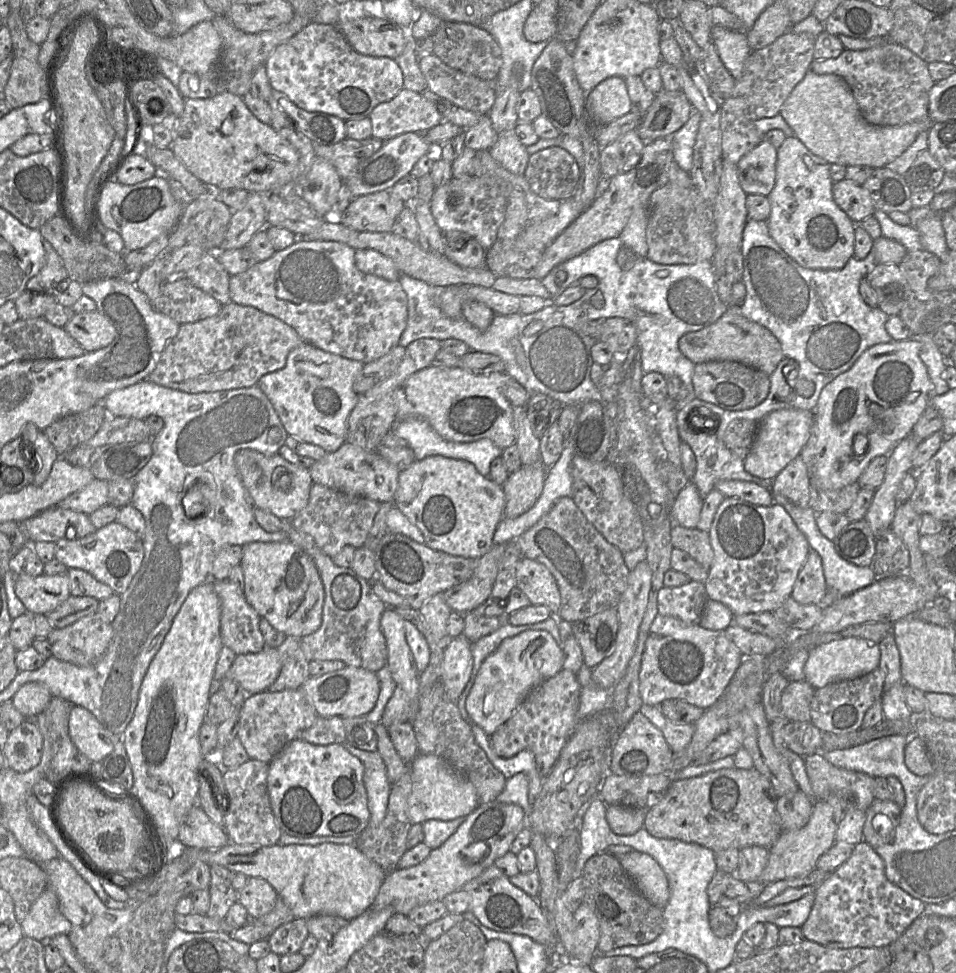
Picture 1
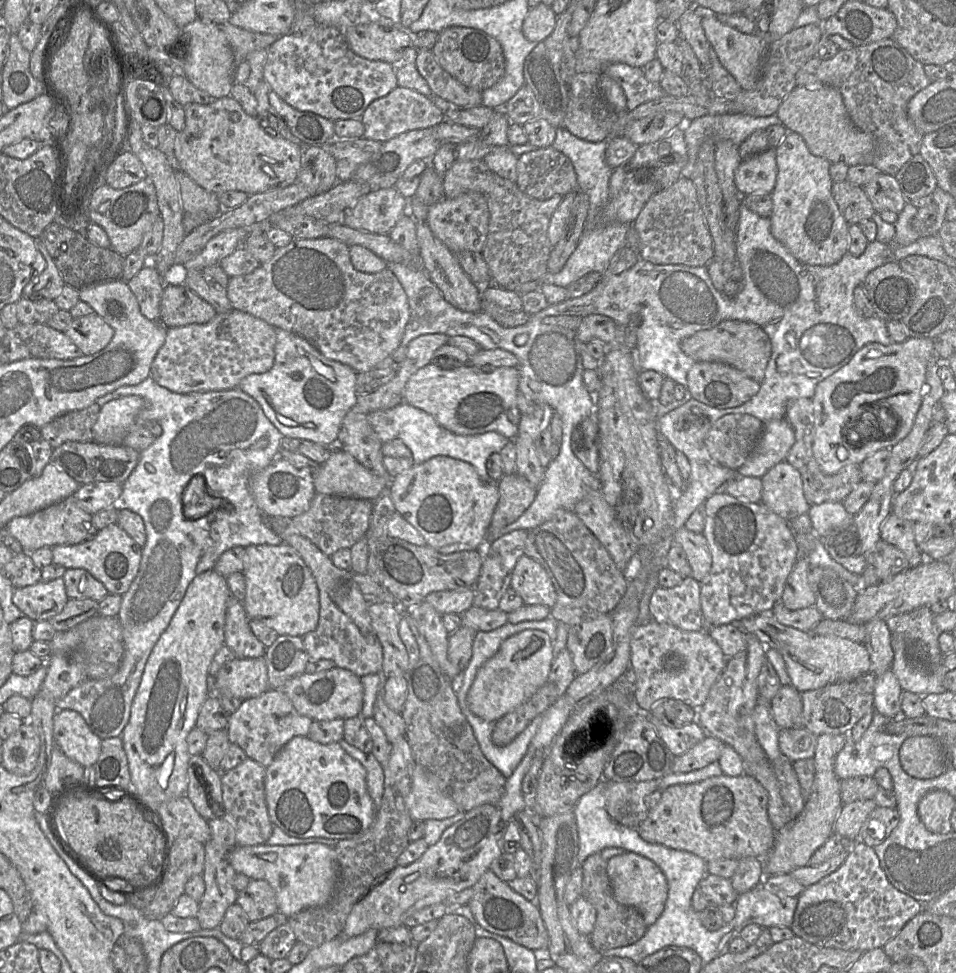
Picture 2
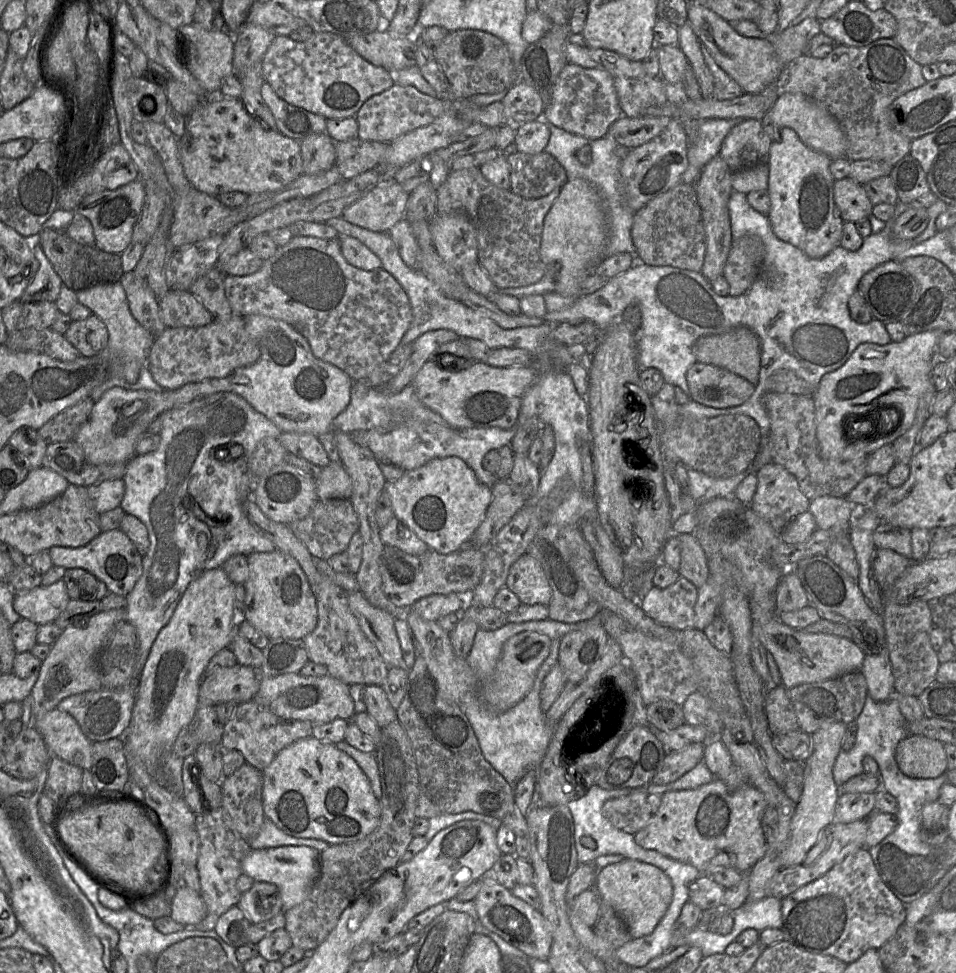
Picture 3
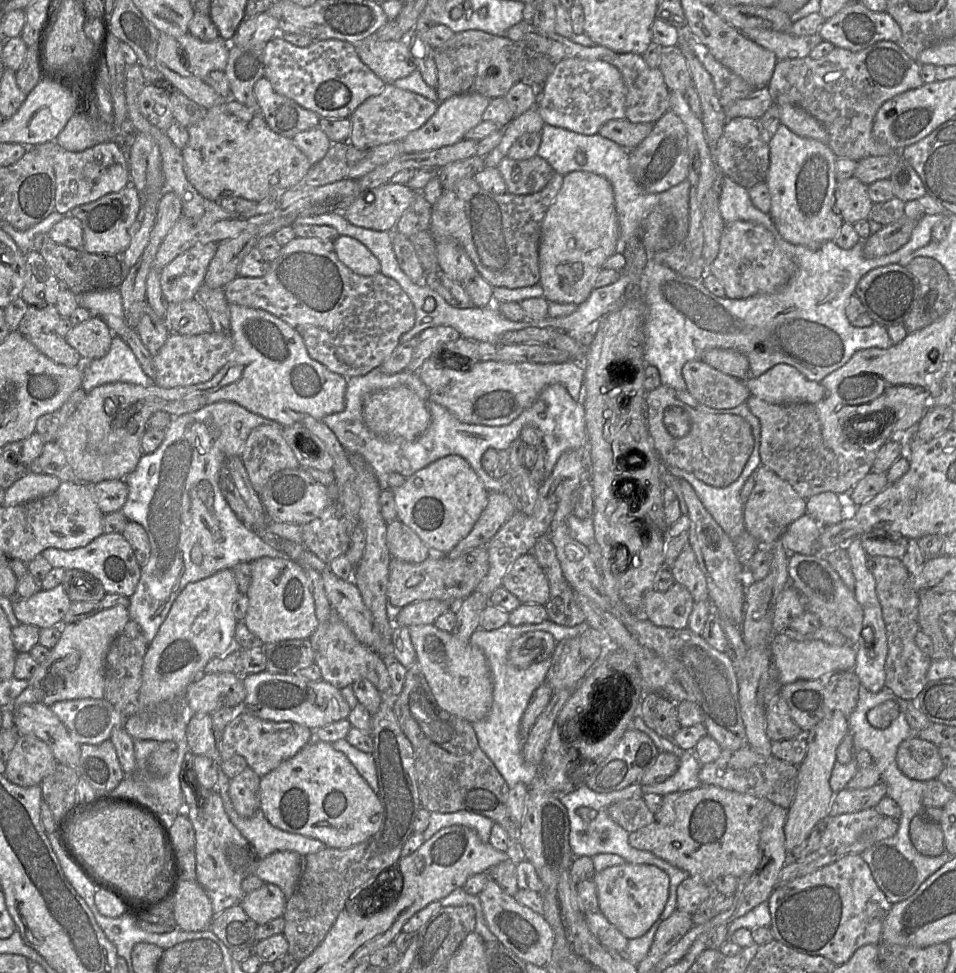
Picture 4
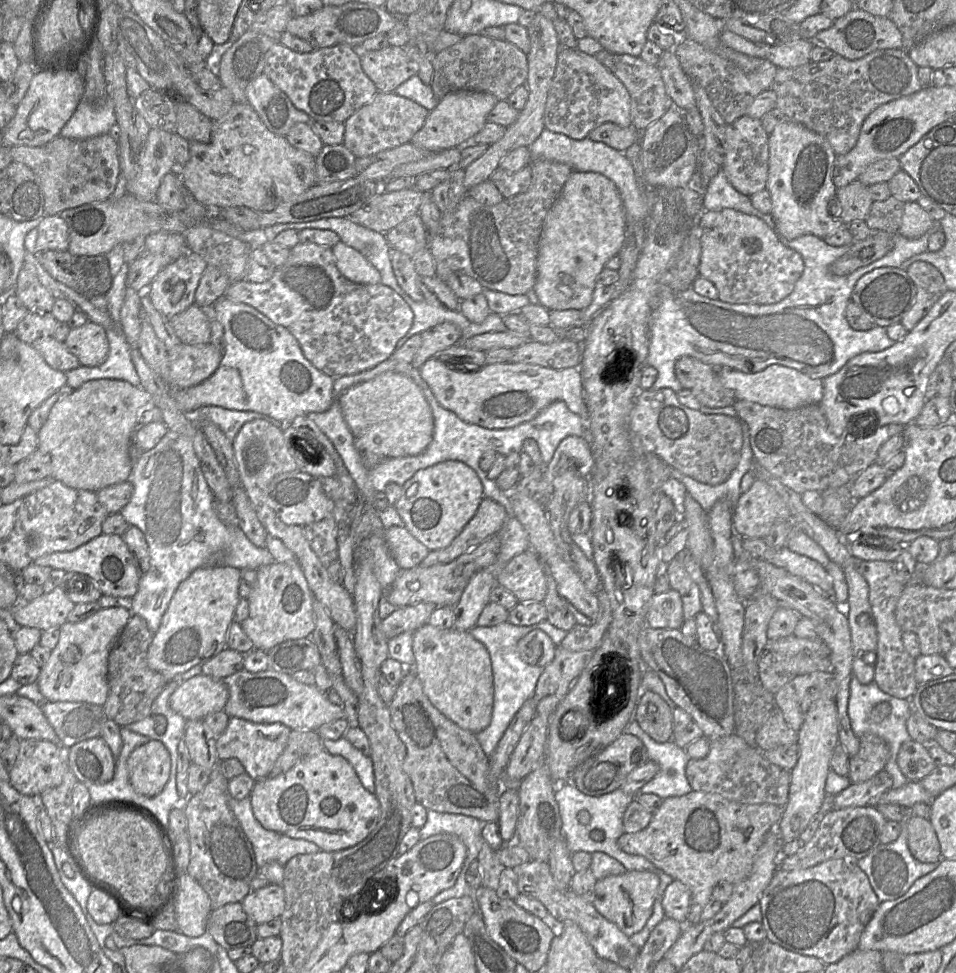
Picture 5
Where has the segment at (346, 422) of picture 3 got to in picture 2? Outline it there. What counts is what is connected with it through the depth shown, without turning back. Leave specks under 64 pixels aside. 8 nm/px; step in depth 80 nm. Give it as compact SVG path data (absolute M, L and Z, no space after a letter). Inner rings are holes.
M404 401L393 408L370 413L368 422L382 443L401 440L410 450L415 465L435 456L448 456L472 465L484 481L490 480L486 469L488 457L493 453L499 453L509 442L506 437L494 431L475 435L453 433L439 425L430 414Z

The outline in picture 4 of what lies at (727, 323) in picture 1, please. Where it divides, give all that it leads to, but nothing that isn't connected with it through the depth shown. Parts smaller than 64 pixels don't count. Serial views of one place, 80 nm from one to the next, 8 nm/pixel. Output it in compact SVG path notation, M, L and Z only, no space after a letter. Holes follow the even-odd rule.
M713 348L703 354L701 360L714 369L740 380L751 378L747 357L740 352Z

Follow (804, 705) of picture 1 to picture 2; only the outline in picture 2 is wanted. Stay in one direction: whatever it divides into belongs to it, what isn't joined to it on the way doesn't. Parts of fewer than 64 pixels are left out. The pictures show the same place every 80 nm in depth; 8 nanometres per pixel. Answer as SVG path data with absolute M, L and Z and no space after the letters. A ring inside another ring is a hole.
M792 685L781 686L771 700L770 708L779 729L800 728L803 726L801 693Z

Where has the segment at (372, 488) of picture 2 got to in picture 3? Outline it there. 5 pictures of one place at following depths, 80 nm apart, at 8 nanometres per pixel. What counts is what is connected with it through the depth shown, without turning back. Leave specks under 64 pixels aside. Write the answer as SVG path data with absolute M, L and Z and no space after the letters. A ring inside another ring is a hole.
M330 462L322 467L315 484L319 500L350 500L352 495L352 480L342 463Z

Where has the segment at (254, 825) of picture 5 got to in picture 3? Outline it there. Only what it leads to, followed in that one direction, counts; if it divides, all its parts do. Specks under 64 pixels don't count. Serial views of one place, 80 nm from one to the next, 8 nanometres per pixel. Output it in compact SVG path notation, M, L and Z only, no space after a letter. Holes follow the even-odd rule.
M265 817L259 833L249 840L252 849L267 849L280 846L308 846L321 852L331 845L317 839L296 838L278 828L269 818Z

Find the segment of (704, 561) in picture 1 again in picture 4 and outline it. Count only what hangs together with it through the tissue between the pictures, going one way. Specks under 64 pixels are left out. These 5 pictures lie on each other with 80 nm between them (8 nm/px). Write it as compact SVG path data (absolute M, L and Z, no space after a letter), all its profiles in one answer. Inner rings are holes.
M689 544L683 549L669 569L675 582L684 585L688 589L695 603L708 599L705 576Z

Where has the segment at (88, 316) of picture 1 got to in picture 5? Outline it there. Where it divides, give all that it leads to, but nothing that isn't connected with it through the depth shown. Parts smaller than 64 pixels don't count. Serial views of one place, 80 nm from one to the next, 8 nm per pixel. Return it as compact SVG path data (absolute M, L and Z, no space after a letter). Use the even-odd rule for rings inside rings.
M87 321L81 327L71 329L64 343L82 366L99 366L108 357L106 329L94 322Z

